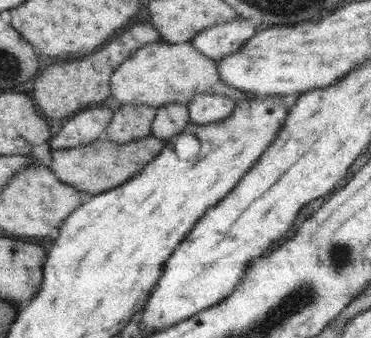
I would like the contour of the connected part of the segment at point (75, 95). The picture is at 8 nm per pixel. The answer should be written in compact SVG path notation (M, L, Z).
M152 23L139 24L139 26L127 30L125 34L121 34L119 38L109 42L105 48L101 48L99 52L95 52L87 58L67 62L67 64L49 66L47 70L43 70L43 74L35 82L35 102L39 104L43 114L47 114L49 118L55 118L55 120L65 120L80 111L94 107L111 96L109 80L111 80L111 75L115 72L115 69L119 68L133 52L137 52L139 48L146 44L155 42L165 42L165 40L161 40L159 29Z

